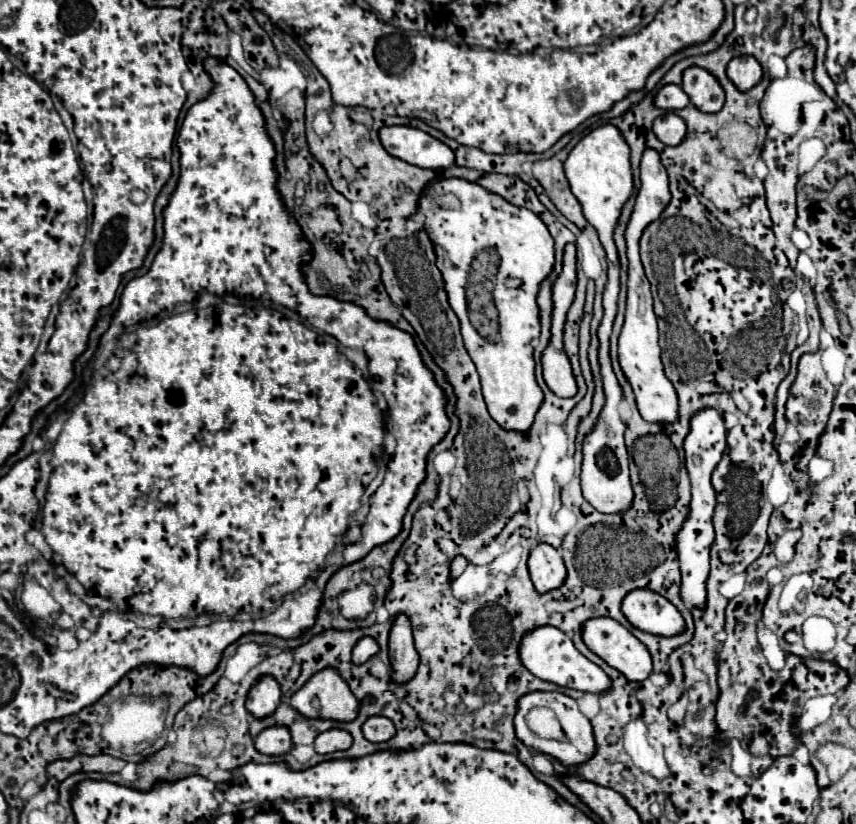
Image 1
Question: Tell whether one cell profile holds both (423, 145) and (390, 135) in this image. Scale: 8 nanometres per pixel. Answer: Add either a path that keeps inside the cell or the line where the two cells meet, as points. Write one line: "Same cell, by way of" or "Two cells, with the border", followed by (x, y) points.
Same cell, by way of (407, 145)

